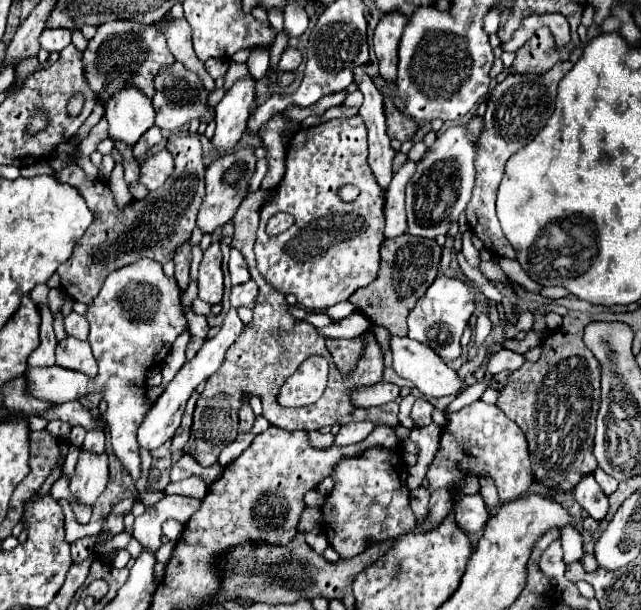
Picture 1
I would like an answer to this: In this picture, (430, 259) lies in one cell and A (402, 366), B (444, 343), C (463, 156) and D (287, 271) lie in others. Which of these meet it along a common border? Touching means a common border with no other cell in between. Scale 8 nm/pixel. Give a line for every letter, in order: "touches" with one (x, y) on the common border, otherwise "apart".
A: touches (399, 335)
B: touches (416, 304)
C: touches (419, 236)
D: touches (377, 270)

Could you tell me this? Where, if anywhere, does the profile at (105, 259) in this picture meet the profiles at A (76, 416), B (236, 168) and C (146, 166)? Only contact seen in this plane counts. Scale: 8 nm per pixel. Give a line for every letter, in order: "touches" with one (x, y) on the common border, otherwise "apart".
A: apart
B: touches (202, 198)
C: touches (170, 174)

